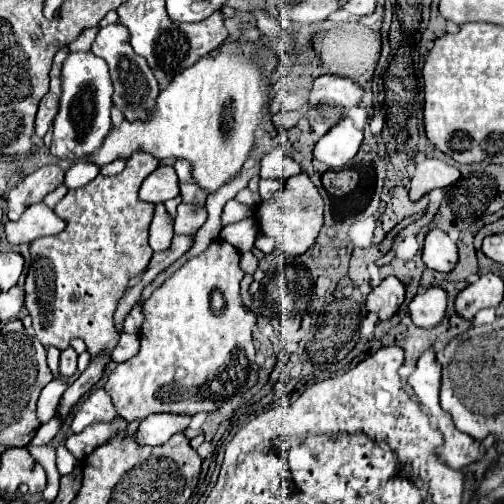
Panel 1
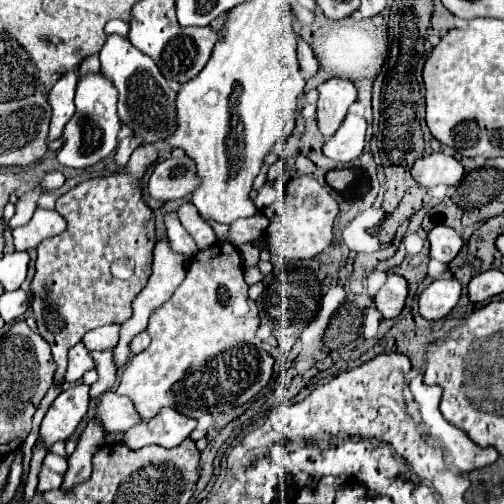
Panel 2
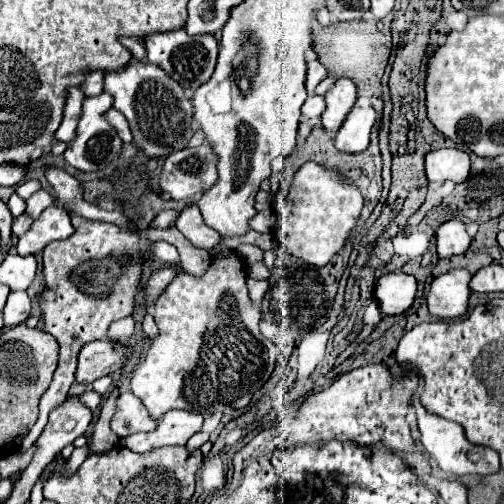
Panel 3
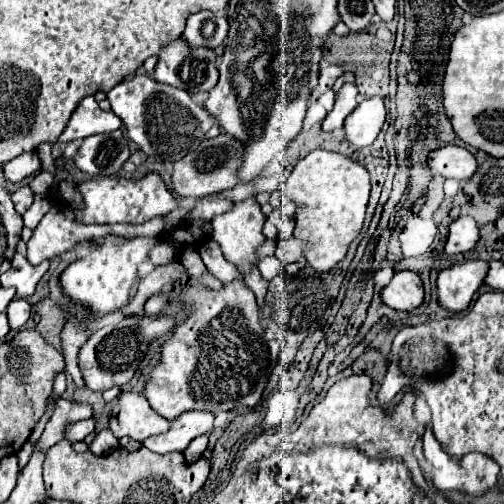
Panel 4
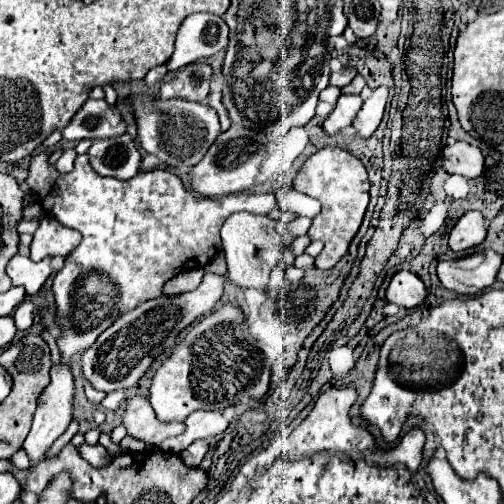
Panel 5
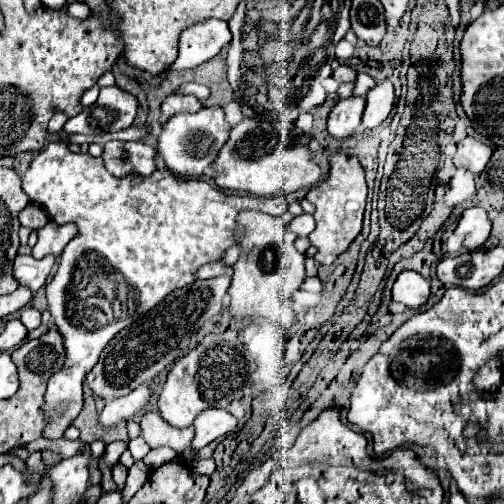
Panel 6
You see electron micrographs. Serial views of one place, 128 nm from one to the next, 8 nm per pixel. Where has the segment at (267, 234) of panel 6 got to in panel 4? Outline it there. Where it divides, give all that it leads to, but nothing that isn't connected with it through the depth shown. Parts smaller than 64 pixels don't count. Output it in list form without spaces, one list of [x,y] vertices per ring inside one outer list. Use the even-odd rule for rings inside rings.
[[[254,196],[236,202],[228,212],[214,216],[212,218],[212,240],[216,240],[224,252],[224,256],[236,264],[242,272],[248,272],[250,266],[258,264],[258,256],[256,256],[256,248],[266,240],[262,234],[262,224],[264,224],[264,214],[260,210],[260,204],[256,202]]]

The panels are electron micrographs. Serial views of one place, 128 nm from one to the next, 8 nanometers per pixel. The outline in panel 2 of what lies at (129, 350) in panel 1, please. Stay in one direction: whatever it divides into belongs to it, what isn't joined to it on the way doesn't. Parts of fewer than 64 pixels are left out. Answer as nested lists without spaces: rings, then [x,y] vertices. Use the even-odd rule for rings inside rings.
[[[142,332],[142,334],[138,334],[138,336],[132,338],[132,342],[130,342],[128,348],[130,348],[132,354],[138,354],[140,350],[146,350],[148,344],[150,344],[150,336],[148,336],[148,332]]]

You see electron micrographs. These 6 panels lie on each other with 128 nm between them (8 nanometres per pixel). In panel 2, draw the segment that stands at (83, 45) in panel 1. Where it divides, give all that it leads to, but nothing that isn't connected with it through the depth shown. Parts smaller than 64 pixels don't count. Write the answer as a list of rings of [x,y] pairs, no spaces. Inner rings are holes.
[[[88,56],[80,62],[80,68],[78,68],[80,74],[86,74],[86,72],[100,72],[100,62],[98,62],[98,56]]]

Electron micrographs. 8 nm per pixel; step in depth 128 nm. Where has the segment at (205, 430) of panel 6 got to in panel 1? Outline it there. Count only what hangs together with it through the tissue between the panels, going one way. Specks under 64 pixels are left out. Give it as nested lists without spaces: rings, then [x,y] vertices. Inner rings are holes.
[[[152,414],[144,422],[140,422],[136,430],[136,442],[148,446],[164,444],[172,434],[184,432],[190,424],[190,416],[180,414]]]

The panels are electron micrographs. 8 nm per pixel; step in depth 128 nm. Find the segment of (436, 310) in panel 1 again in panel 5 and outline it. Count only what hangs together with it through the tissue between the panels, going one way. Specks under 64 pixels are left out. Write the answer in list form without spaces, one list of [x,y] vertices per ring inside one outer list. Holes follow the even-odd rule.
[[[486,250],[480,256],[472,256],[472,262],[470,258],[440,262],[438,278],[446,290],[458,296],[474,296],[494,284],[500,264],[502,256],[492,250]]]

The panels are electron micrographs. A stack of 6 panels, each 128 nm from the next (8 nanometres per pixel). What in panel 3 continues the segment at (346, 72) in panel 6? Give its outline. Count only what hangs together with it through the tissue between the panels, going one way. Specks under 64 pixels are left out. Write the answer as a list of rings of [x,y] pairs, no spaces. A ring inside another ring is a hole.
[[[308,54],[308,76],[306,76],[306,88],[308,96],[314,94],[316,84],[320,84],[326,78],[326,68],[316,60],[314,54]]]

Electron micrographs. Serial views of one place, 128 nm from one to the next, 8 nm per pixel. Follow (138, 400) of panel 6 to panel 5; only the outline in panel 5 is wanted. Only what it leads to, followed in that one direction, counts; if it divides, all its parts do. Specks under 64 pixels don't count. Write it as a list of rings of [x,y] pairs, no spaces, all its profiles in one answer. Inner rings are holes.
[[[124,390],[110,392],[110,394],[106,394],[106,398],[102,400],[102,406],[108,408],[108,410],[116,410],[124,398],[126,398],[126,396],[124,396]]]

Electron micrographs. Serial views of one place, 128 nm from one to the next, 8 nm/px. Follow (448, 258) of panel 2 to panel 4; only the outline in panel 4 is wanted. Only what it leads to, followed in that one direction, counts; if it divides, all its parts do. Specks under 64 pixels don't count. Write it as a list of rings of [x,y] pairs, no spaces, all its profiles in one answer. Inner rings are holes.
[[[460,216],[456,218],[448,228],[448,240],[444,246],[446,254],[460,254],[468,252],[478,242],[478,224],[472,216]]]

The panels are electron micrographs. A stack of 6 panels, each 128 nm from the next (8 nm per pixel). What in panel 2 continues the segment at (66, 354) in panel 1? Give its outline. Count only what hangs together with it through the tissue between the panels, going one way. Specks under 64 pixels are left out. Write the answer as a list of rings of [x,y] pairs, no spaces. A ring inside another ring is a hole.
[[[80,342],[80,344],[72,346],[70,352],[68,352],[68,368],[66,368],[66,374],[64,374],[66,382],[80,380],[84,376],[84,372],[90,370],[90,368],[94,368],[94,360],[92,360],[90,352],[84,348],[84,344]]]

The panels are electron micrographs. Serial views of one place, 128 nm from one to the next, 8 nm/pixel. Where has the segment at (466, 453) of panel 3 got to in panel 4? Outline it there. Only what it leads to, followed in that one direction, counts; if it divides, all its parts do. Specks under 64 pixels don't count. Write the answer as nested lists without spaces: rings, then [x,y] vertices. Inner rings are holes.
[[[430,426],[424,428],[422,440],[424,440],[424,456],[426,456],[426,460],[436,468],[436,474],[434,474],[432,482],[434,482],[434,486],[436,486],[438,490],[442,490],[442,492],[462,490],[462,492],[468,492],[468,494],[472,494],[472,496],[478,496],[478,494],[482,494],[482,492],[486,492],[486,490],[490,490],[492,486],[498,484],[500,466],[498,466],[490,456],[478,454],[478,452],[470,452],[470,454],[466,454],[466,456],[462,456],[462,458],[454,458],[454,456],[450,456],[450,454],[442,448],[442,444],[440,444],[440,442],[436,440],[436,436],[432,434]]]

